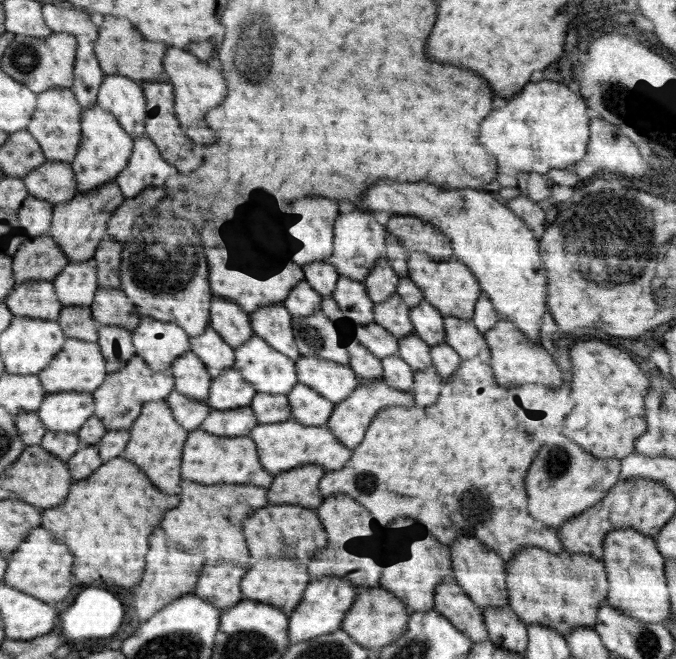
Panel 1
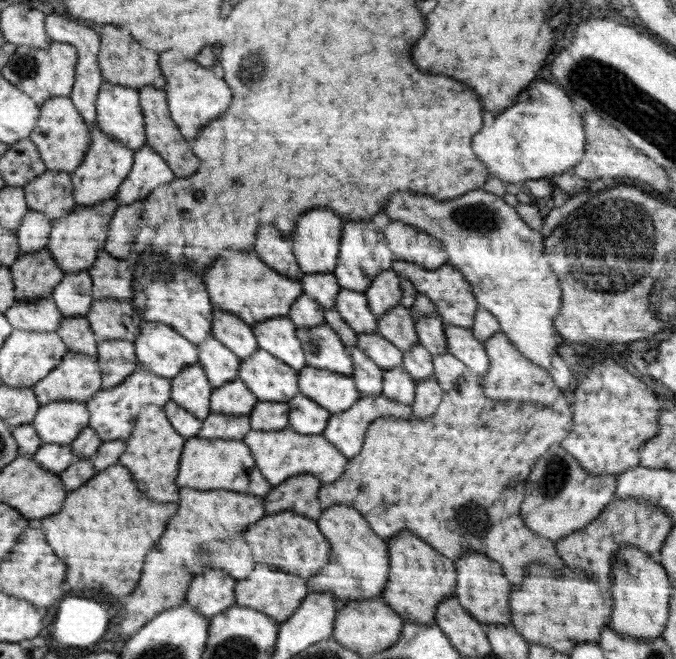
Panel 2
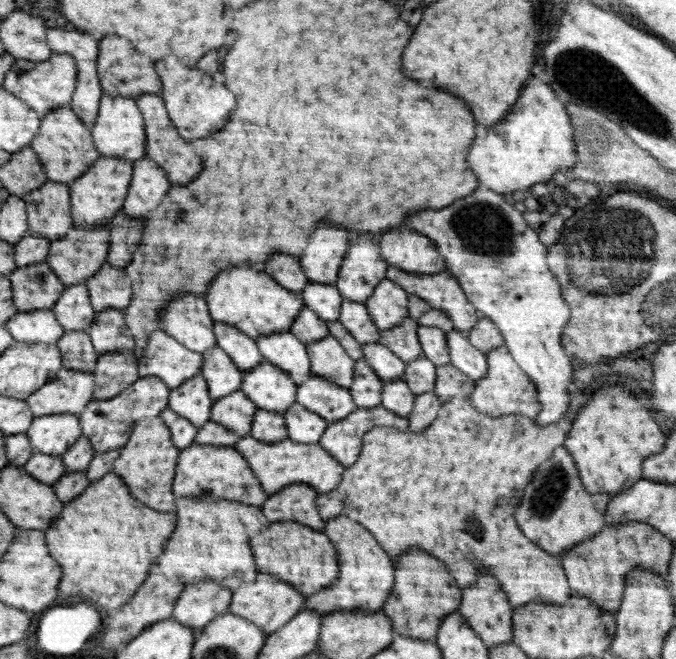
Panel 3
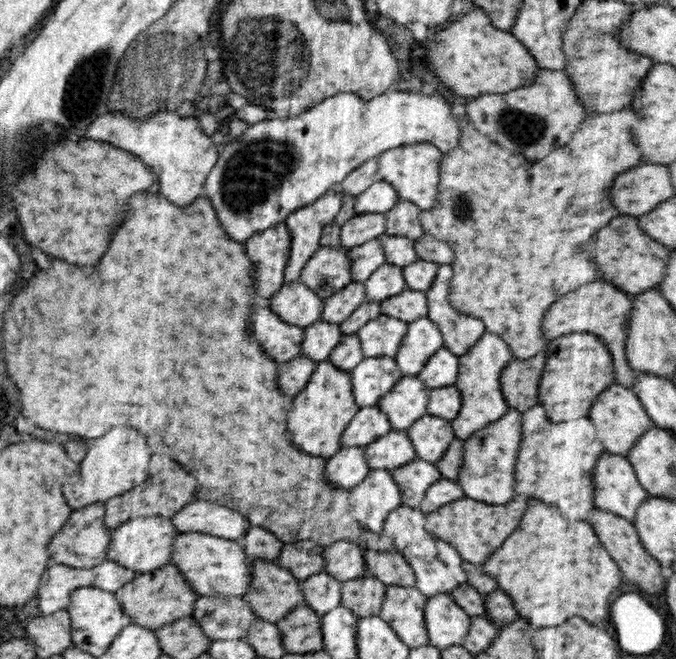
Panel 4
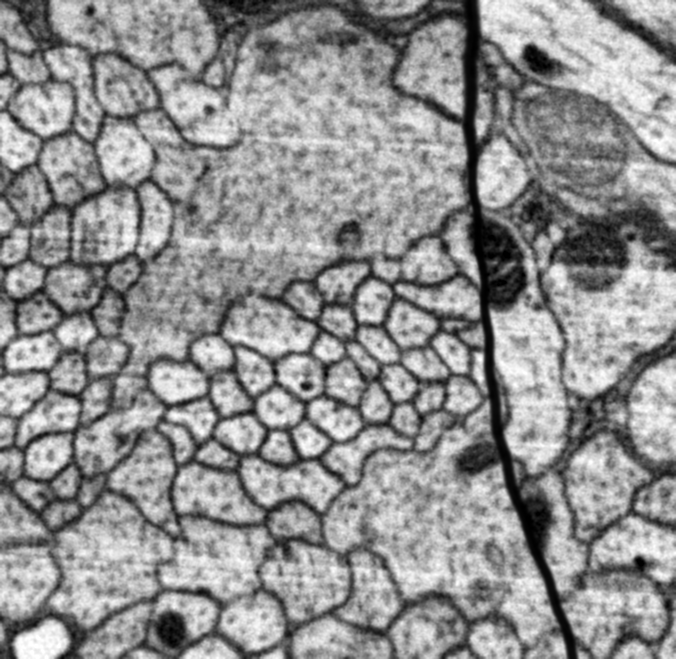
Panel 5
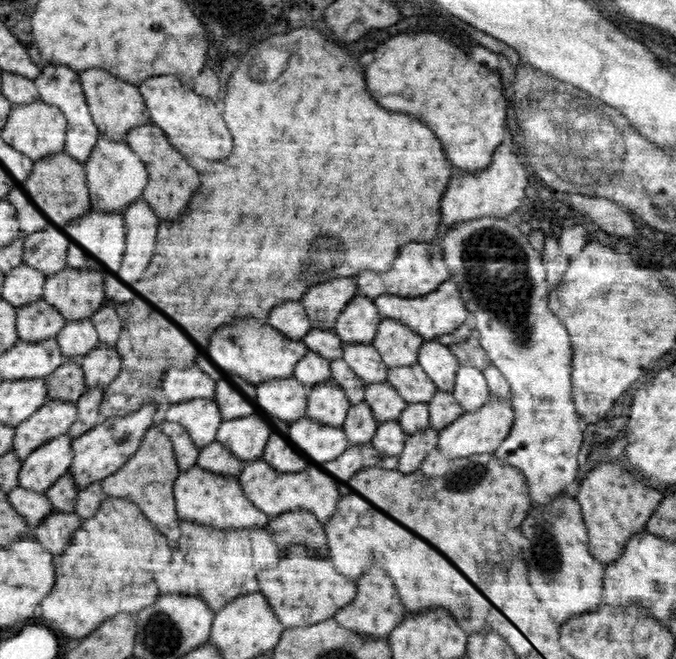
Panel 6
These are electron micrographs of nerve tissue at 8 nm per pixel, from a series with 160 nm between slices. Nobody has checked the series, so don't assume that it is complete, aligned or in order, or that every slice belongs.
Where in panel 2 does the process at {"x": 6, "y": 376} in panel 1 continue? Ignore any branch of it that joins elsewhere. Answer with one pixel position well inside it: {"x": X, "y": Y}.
{"x": 18, "y": 407}

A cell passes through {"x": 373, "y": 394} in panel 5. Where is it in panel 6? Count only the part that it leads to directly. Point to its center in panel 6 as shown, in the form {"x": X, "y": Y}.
{"x": 361, "y": 426}

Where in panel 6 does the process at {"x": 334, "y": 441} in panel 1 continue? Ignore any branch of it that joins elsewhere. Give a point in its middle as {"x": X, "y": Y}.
{"x": 275, "y": 493}

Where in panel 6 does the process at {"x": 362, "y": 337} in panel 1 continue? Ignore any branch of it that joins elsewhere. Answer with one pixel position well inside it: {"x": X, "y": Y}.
{"x": 387, "y": 405}

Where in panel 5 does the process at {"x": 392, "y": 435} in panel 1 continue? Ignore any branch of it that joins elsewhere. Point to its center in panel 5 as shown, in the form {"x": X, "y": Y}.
{"x": 436, "y": 514}

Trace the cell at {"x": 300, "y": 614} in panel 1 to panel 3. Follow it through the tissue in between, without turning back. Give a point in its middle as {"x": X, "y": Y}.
{"x": 302, "y": 637}

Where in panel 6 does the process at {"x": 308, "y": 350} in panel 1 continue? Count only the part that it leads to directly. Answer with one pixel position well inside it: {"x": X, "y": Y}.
{"x": 328, "y": 403}

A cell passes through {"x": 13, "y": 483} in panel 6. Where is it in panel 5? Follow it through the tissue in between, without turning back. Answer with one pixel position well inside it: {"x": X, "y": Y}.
{"x": 7, "y": 466}

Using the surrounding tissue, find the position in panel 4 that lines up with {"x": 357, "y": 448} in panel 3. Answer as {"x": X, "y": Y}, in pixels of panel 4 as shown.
{"x": 457, "y": 314}

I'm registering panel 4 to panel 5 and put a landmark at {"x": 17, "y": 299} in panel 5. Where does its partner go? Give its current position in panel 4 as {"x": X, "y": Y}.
{"x": 299, "y": 653}

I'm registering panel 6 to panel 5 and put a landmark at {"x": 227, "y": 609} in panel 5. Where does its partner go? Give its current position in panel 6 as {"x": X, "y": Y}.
{"x": 226, "y": 607}

